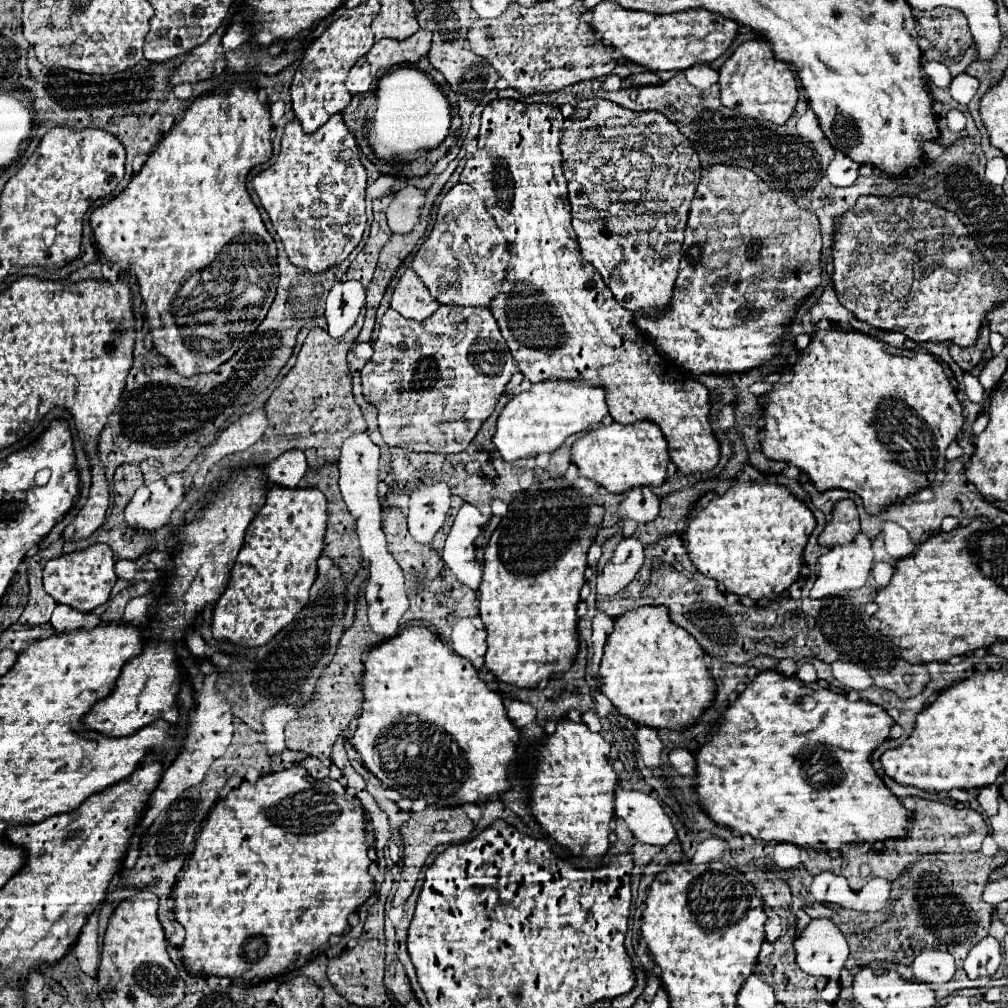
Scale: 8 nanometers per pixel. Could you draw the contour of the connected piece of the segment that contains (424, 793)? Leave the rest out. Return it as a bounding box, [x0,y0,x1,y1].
[351,627,519,805]

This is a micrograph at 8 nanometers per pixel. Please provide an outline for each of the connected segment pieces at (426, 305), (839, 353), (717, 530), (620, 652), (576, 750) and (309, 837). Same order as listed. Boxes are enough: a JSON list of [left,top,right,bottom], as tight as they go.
[[391,269,439,321],[761,325,963,513],[687,481,815,601],[599,605,715,729],[529,721,617,859],[175,765,375,981]]

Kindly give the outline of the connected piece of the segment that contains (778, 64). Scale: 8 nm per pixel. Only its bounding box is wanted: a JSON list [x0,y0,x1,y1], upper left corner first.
[719,39,797,125]

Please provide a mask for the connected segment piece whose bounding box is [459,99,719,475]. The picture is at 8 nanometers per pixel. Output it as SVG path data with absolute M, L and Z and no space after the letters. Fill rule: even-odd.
M493 99L481 113L481 131L479 131L479 137L477 137L479 147L469 157L465 169L461 171L459 181L471 185L481 195L481 199L485 201L485 207L495 217L497 225L501 227L503 235L507 237L509 251L511 251L511 265L509 265L507 281L503 283L499 295L493 299L491 313L497 319L497 325L499 325L499 329L501 329L501 333L503 333L503 337L505 337L505 341L509 345L511 355L519 363L521 373L531 383L539 383L539 381L545 381L545 379L559 379L559 381L587 381L591 385L597 385L597 387L601 387L605 391L605 397L607 397L605 401L607 401L607 407L609 407L609 415L617 423L629 425L629 423L633 423L637 419L649 419L649 421L655 421L657 425L661 425L661 431L663 431L663 435L665 435L665 439L669 443L671 461L677 465L677 469L681 473L689 475L689 473L709 471L719 461L719 443L713 437L713 431L711 431L711 425L709 425L709 391L697 379L669 369L665 359L655 349L651 349L649 341L633 327L631 313L627 309L623 309L621 305L617 305L617 299L613 297L609 287L603 283L599 271L589 261L585 261L583 255L581 255L577 235L575 235L575 231L571 227L571 207L569 207L569 199L567 199L567 181L565 181L565 175L563 175L563 169L561 169L561 151L559 151L559 129L561 129L561 125L563 125L561 109L555 107L555 105L549 105L549 103L523 103L523 101L517 101L517 99ZM533 337L561 337L561 343L557 347L531 347L531 343L537 343L537 341L533 341Z

